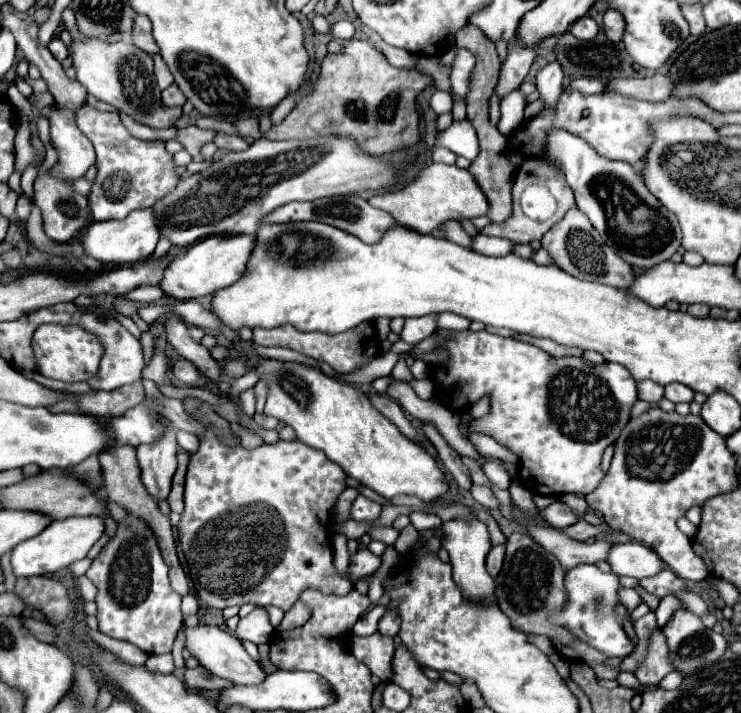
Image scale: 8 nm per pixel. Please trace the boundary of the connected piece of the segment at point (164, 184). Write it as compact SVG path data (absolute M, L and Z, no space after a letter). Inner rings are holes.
M82 106L76 112L78 128L88 136L88 140L96 148L96 164L98 176L90 192L90 212L92 218L98 222L104 220L122 220L136 208L150 208L158 198L166 196L174 190L178 176L174 172L172 154L164 150L164 142L142 142L128 134L122 126L120 116L116 110L112 112L98 112L92 106Z

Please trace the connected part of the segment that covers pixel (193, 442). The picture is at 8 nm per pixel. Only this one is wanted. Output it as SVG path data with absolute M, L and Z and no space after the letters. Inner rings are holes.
M178 430L178 446L186 452L196 452L198 450L198 438L190 432L184 432L184 430Z

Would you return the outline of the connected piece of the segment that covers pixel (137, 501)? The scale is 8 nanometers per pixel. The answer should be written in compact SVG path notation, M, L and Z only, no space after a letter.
M108 446L102 454L98 454L98 460L100 460L100 466L102 466L102 472L104 472L104 490L108 492L108 498L120 506L124 506L126 510L130 510L132 514L144 518L150 528L154 530L156 534L156 540L158 540L158 546L162 550L162 556L164 556L164 562L168 564L170 568L170 584L174 588L174 592L178 592L180 596L184 594L190 594L188 590L188 580L186 580L186 574L180 566L180 560L176 556L176 546L174 546L174 534L172 534L172 524L170 524L170 518L166 514L162 514L162 510L158 508L156 500L152 500L152 496L148 496L148 490L140 484L140 466L136 464L136 448L132 446Z

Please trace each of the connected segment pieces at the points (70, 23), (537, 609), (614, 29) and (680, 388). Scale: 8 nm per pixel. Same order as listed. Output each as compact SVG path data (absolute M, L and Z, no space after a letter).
M63 11L62 13L62 23L65 28L69 31L72 39L74 40L86 40L84 36L79 32L78 27L76 25L76 19L74 13L72 11Z
M512 534L506 540L504 566L496 578L498 606L510 618L512 626L518 632L544 634L552 640L558 654L562 654L564 658L568 658L572 662L580 660L580 662L588 664L594 670L598 680L616 680L618 674L622 672L620 666L604 664L608 660L608 656L604 656L602 652L596 652L596 648L584 644L582 640L576 640L576 636L572 636L572 632L568 632L566 628L558 628L558 624L552 624L548 620L548 612L560 610L566 600L564 576L566 576L566 570L556 560L556 556L552 556L548 550L540 548L540 544L536 544L528 534Z
M606 10L604 14L604 34L612 42L620 42L624 32L624 18L616 10Z
M668 384L664 396L666 396L668 400L672 400L674 404L692 402L692 400L694 400L694 392L692 392L688 386L684 386L684 384Z

